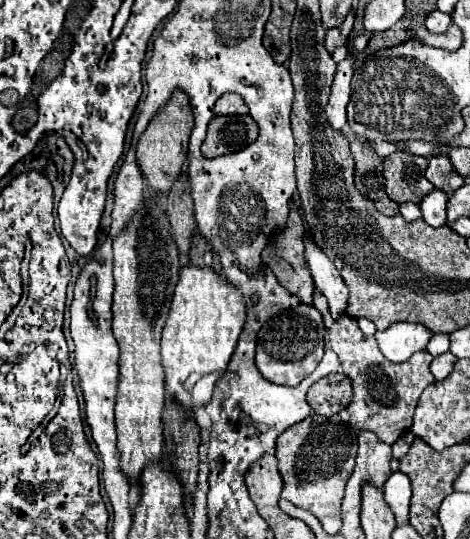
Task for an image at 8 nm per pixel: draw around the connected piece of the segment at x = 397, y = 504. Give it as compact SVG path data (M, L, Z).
M393 472L383 486L385 500L395 512L397 522L409 518L410 499L412 496L411 482L403 472Z

